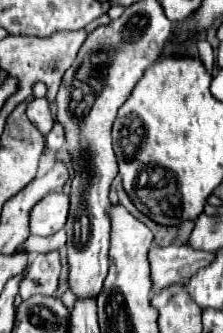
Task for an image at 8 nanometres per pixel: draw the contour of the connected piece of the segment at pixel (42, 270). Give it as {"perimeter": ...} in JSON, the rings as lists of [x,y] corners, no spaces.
{"perimeter":[[[50,251],[44,255],[34,255],[28,263],[26,277],[20,285],[20,297],[28,299],[32,295],[54,295],[60,279],[60,255]]]}

